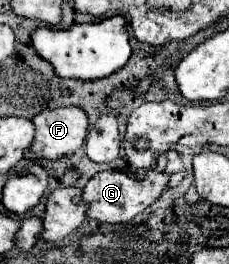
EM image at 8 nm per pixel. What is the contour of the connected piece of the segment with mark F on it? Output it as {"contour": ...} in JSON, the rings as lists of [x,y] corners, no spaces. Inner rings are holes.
{"contour":[[[81,107],[47,109],[33,117],[35,139],[27,149],[29,159],[59,159],[75,153],[87,135],[87,115]]]}

